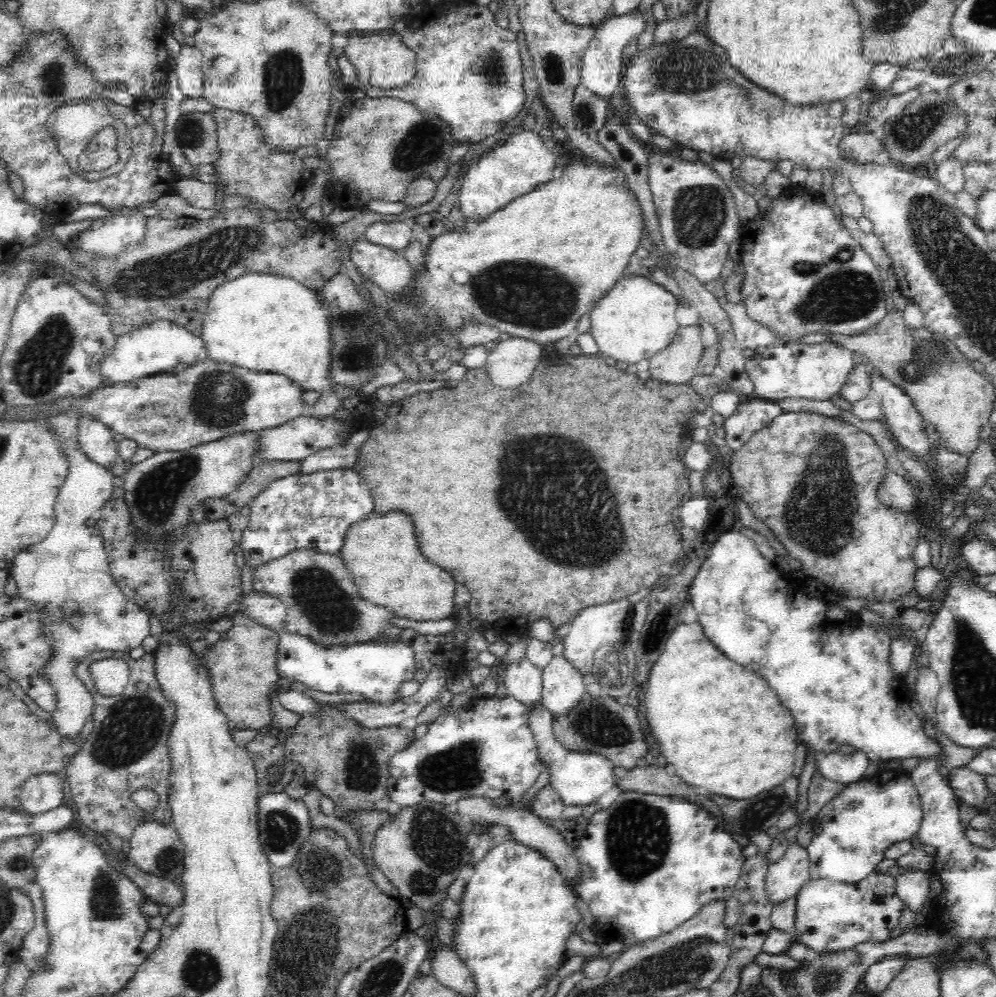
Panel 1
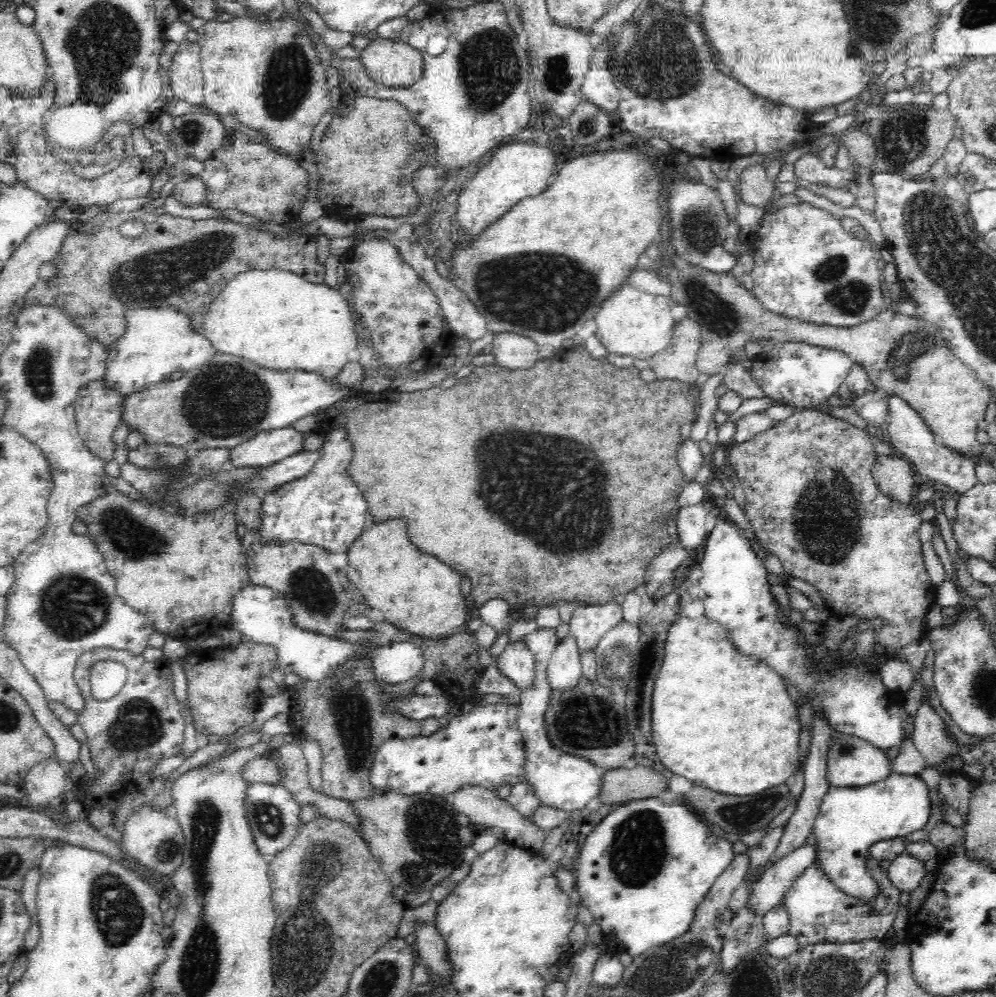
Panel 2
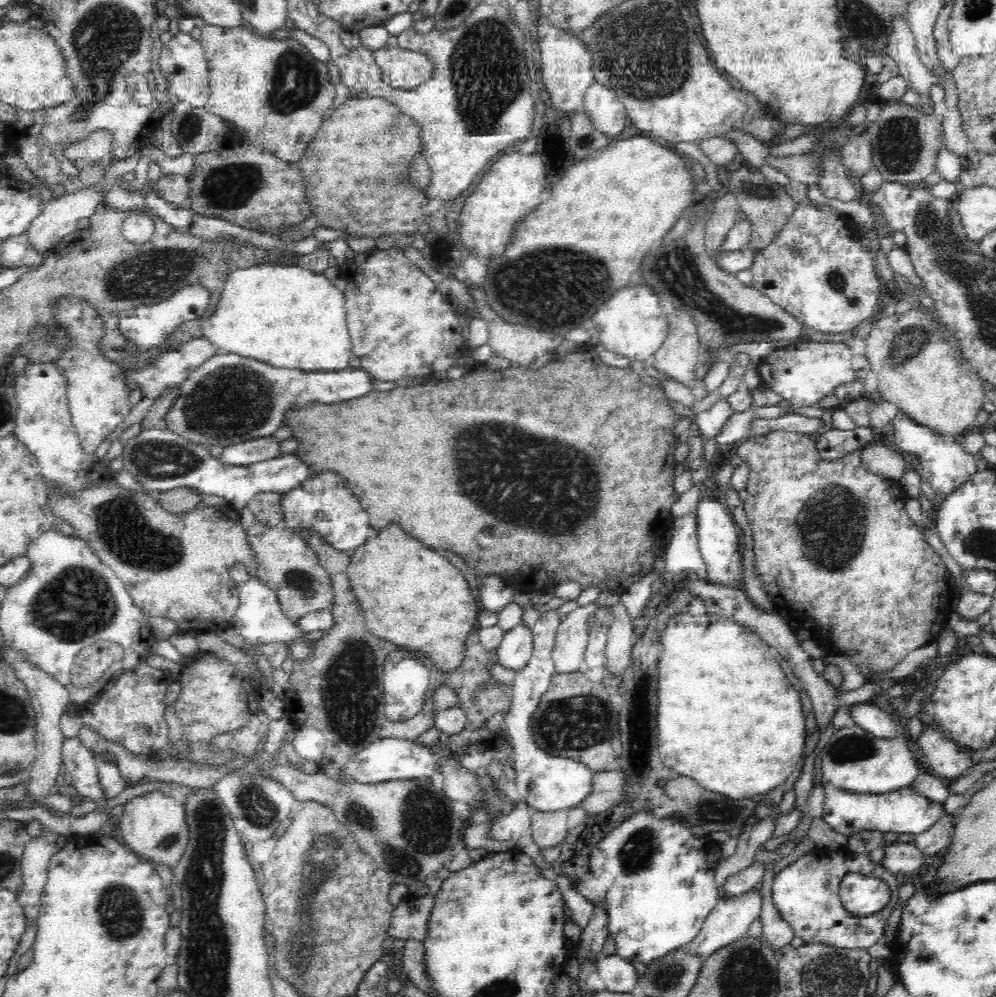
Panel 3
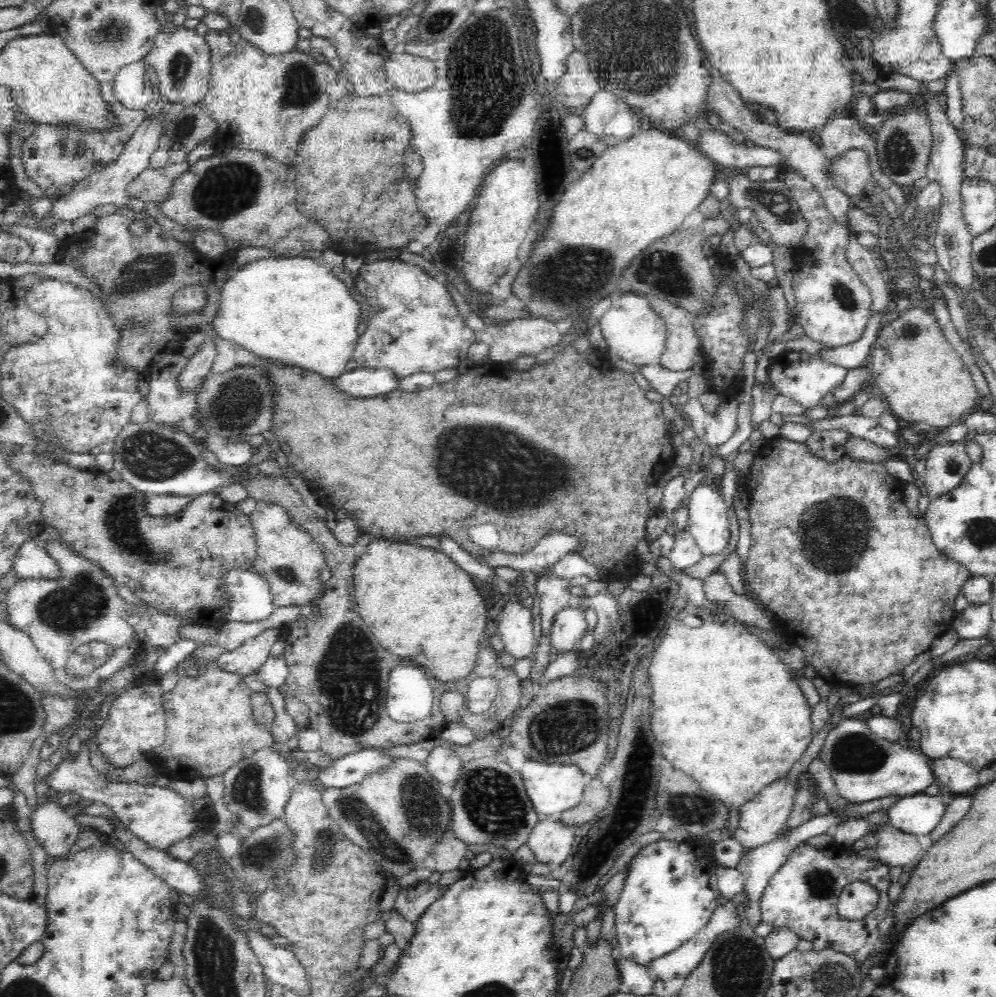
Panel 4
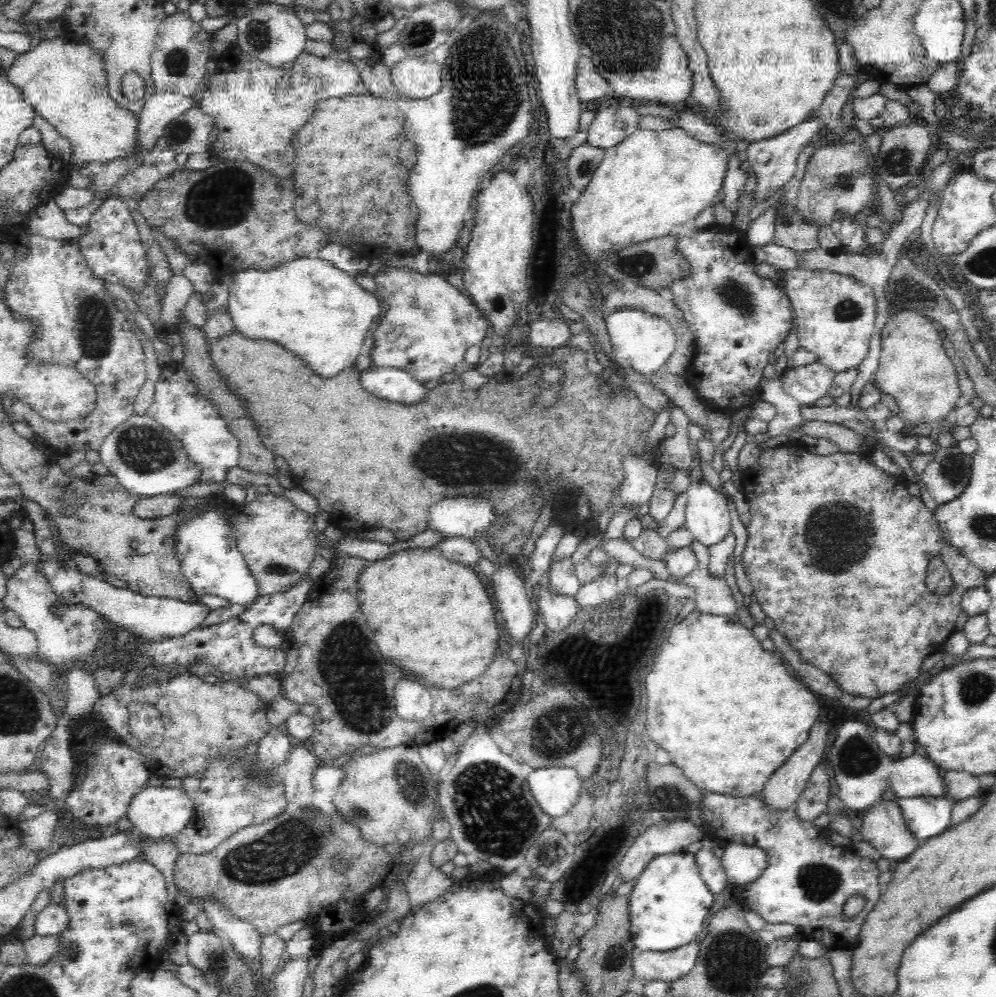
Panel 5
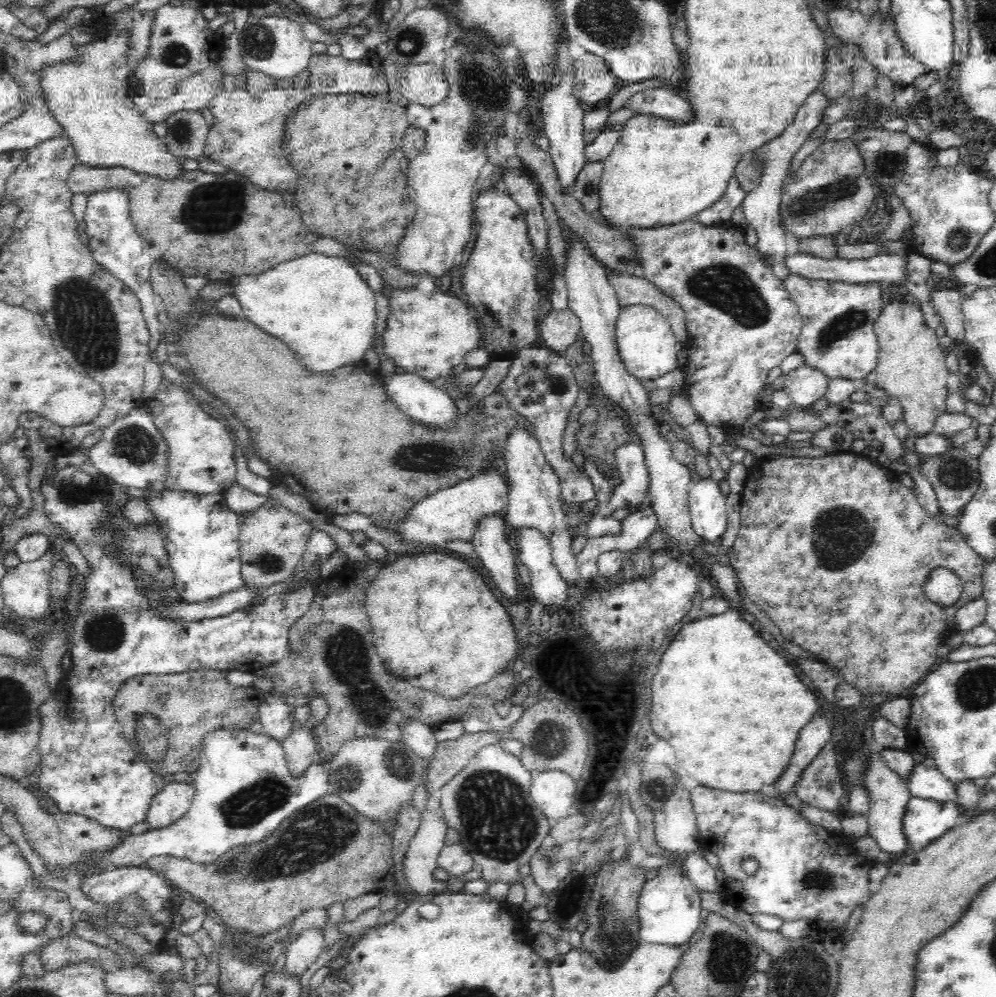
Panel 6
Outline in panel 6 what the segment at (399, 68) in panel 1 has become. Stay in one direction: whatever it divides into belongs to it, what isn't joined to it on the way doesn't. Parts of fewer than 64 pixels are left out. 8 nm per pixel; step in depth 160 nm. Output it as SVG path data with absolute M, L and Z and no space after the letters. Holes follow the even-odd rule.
M431 62L408 66L397 82L402 96L424 108L440 104L449 92L444 69Z

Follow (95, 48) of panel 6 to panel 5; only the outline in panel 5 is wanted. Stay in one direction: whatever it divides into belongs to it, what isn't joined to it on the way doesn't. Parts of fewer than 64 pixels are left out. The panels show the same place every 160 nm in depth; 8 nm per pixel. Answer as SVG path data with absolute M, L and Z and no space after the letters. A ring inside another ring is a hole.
M71 37L42 40L39 46L30 52L20 53L8 71L4 72L8 80L21 90L23 99L32 105L34 112L45 118L57 132L70 142L72 159L68 167L82 168L90 162L112 162L112 160L138 160L142 158L138 151L138 122L139 115L118 105L108 92L106 79L106 63L104 53L92 44L80 44Z

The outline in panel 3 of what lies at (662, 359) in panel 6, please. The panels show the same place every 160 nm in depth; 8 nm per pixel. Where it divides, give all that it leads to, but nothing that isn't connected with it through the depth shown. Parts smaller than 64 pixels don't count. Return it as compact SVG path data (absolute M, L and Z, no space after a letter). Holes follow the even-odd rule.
M643 284L620 288L594 314L595 337L606 350L638 362L650 363L669 333L666 315L660 308L660 297Z

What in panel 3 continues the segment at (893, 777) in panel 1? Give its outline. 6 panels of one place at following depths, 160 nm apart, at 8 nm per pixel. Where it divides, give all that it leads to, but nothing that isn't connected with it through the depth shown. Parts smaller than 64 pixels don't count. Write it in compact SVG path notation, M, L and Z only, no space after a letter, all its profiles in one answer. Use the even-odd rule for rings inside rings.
M823 781L822 820L834 831L848 837L860 830L879 830L882 833L894 831L904 834L920 834L936 822L951 806L932 802L920 794L914 793L910 786L886 795L852 794L836 789L832 784ZM860 873L846 874L839 886L839 899L846 913L864 918L882 910L890 900L888 885Z

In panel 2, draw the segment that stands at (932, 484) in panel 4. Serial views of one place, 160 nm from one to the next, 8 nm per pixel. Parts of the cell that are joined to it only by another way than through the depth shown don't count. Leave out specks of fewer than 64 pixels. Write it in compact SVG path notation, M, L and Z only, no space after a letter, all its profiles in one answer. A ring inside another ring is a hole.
M888 396L888 436L895 452L913 464L915 472L923 474L929 482L940 482L950 490L962 494L970 490L976 483L975 468L980 462L978 458L964 456L944 446L920 415L902 398Z

